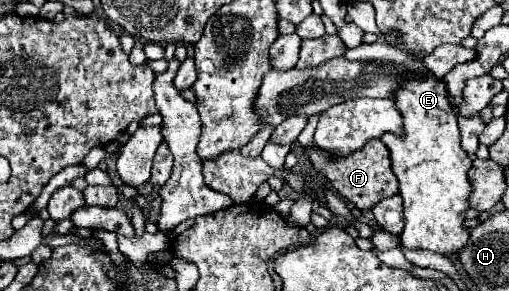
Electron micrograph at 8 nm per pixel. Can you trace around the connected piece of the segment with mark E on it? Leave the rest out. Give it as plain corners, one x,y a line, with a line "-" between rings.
405,75
403,79
393,91
395,107
403,117
403,133
385,133
381,137
391,153
393,173
399,179
399,193
403,195
405,229
401,243
405,247
455,255
469,241
467,229
461,227
461,213
467,209
467,197
471,193
467,179
471,159
459,145
461,133
445,81
433,75
423,79

